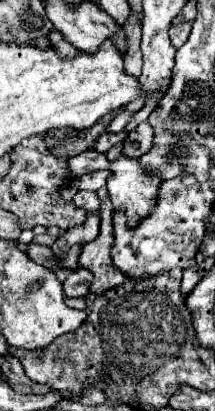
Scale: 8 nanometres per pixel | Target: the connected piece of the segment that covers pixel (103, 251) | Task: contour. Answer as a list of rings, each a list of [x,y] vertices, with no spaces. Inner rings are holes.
[[[100,189],[98,191],[100,197],[100,217],[102,217],[102,225],[100,225],[100,235],[86,243],[80,255],[80,267],[88,269],[94,279],[90,283],[90,293],[102,295],[108,289],[118,287],[120,283],[124,283],[124,273],[120,269],[116,269],[110,261],[110,249],[112,249],[112,203],[108,199],[108,191]]]

